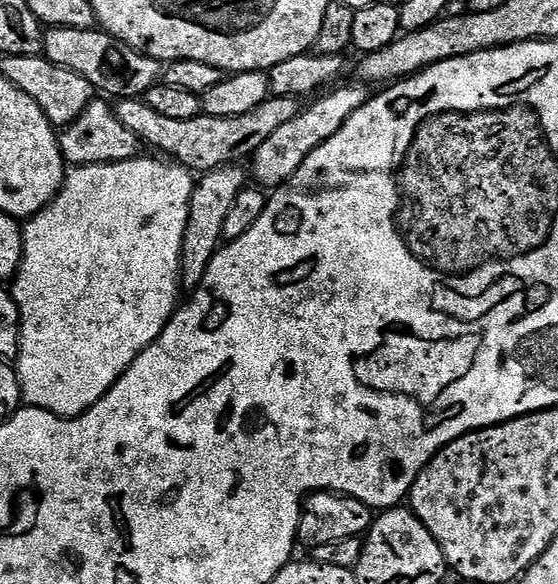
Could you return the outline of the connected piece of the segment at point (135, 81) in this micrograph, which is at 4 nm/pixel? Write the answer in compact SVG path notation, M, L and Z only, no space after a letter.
M47 28L42 54L44 58L54 61L54 65L62 65L62 69L82 73L82 77L86 77L86 81L90 81L101 96L116 95L117 100L141 98L162 79L161 60L144 55L113 35L107 35L102 29Z

